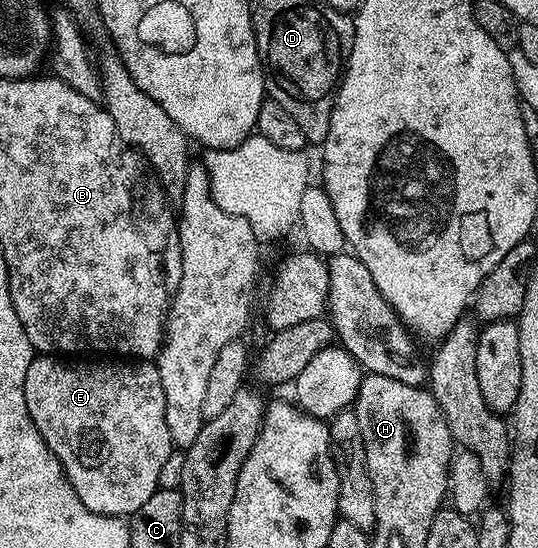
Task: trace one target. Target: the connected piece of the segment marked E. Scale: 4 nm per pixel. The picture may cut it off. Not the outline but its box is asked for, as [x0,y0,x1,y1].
[25,354,175,518]

